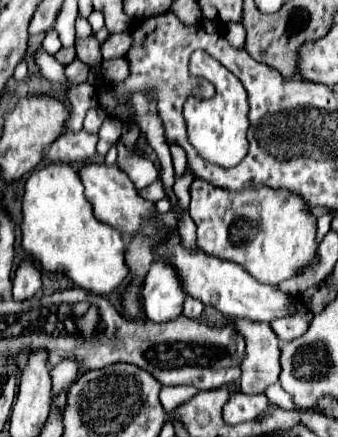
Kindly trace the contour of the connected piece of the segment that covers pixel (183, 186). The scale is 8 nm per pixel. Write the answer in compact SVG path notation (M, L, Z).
M188 169L188 173L186 173L184 177L178 177L176 183L174 183L174 193L176 193L176 197L180 199L180 209L182 209L182 211L188 209L188 201L190 201L188 187L190 187L192 181L194 181L194 175L192 175L190 169Z

